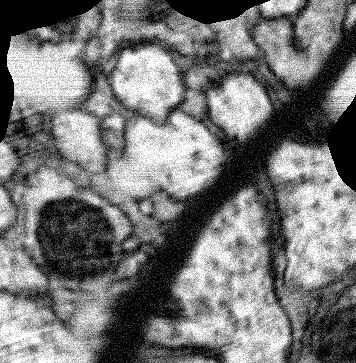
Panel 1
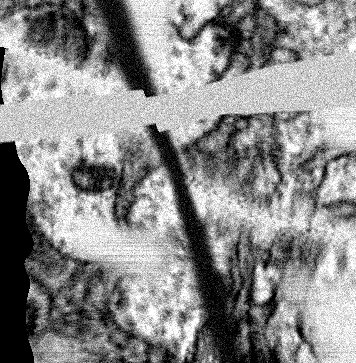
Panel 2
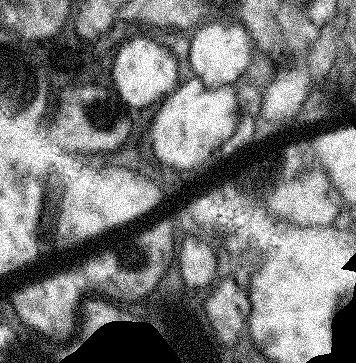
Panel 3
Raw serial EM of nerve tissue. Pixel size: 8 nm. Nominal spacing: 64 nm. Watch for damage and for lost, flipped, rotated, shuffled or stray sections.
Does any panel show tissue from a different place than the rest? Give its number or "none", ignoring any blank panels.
none

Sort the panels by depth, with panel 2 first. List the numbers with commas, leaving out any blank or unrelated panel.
2, 3, 1

